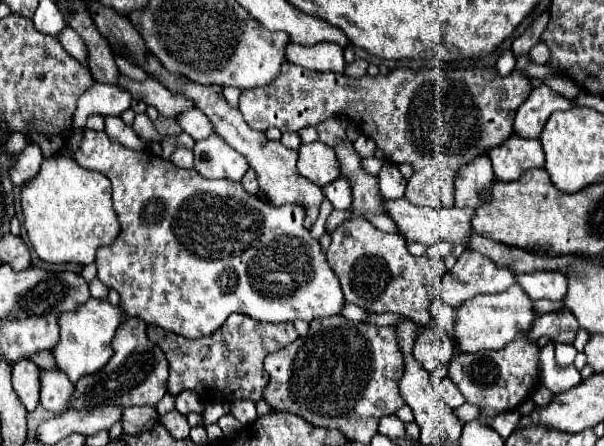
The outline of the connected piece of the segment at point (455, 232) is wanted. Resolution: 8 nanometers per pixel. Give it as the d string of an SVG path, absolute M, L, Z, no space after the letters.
M382 198L382 208L384 214L394 220L398 234L406 240L406 242L420 242L426 246L436 244L440 238L448 238L454 246L468 246L468 232L472 228L472 218L474 218L474 210L462 210L462 208L418 208L414 204L410 204L406 198L396 198L396 200L388 200Z

